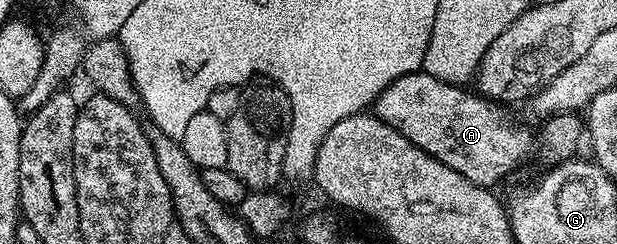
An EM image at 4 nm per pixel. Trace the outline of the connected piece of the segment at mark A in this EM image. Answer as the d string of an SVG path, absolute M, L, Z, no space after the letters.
M417 71L410 75L402 75L394 79L394 83L386 86L377 95L374 102L375 116L381 117L388 125L400 130L400 133L410 143L417 145L422 151L426 151L434 159L446 163L458 175L466 175L470 183L485 187L496 187L496 184L534 149L534 133L527 129L520 121L515 121L507 113L505 106L498 101L491 101L489 97L479 92L471 93L464 85L451 85L442 79L434 79L434 75Z

